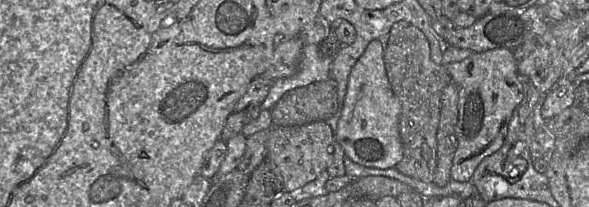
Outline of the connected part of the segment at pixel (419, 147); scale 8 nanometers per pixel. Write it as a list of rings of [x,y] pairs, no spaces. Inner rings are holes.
[[[404,20],[395,22],[390,29],[384,63],[389,83],[401,104],[400,136],[404,153],[395,168],[412,178],[433,182],[437,168],[441,95],[452,81],[446,65],[437,64],[431,59],[430,45],[425,35]]]

